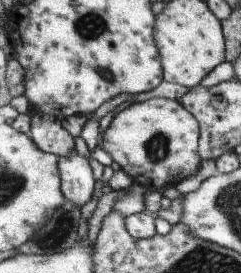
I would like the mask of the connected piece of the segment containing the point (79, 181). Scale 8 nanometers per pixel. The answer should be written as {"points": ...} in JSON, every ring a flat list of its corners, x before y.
{"points":[[75,148,71,153,58,158,62,194,66,201,81,208,86,202,90,202,95,192,89,158,80,156]]}

